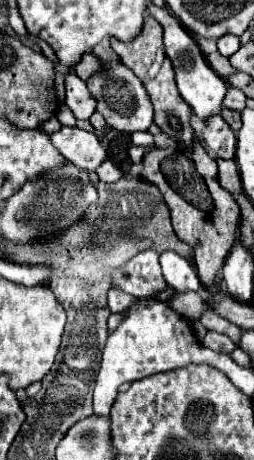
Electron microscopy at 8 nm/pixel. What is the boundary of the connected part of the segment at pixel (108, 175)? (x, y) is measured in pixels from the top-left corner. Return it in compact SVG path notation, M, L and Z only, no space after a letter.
M105 161L105 163L103 163L95 173L99 175L101 181L117 181L117 179L123 177L123 171L117 169L111 161Z

